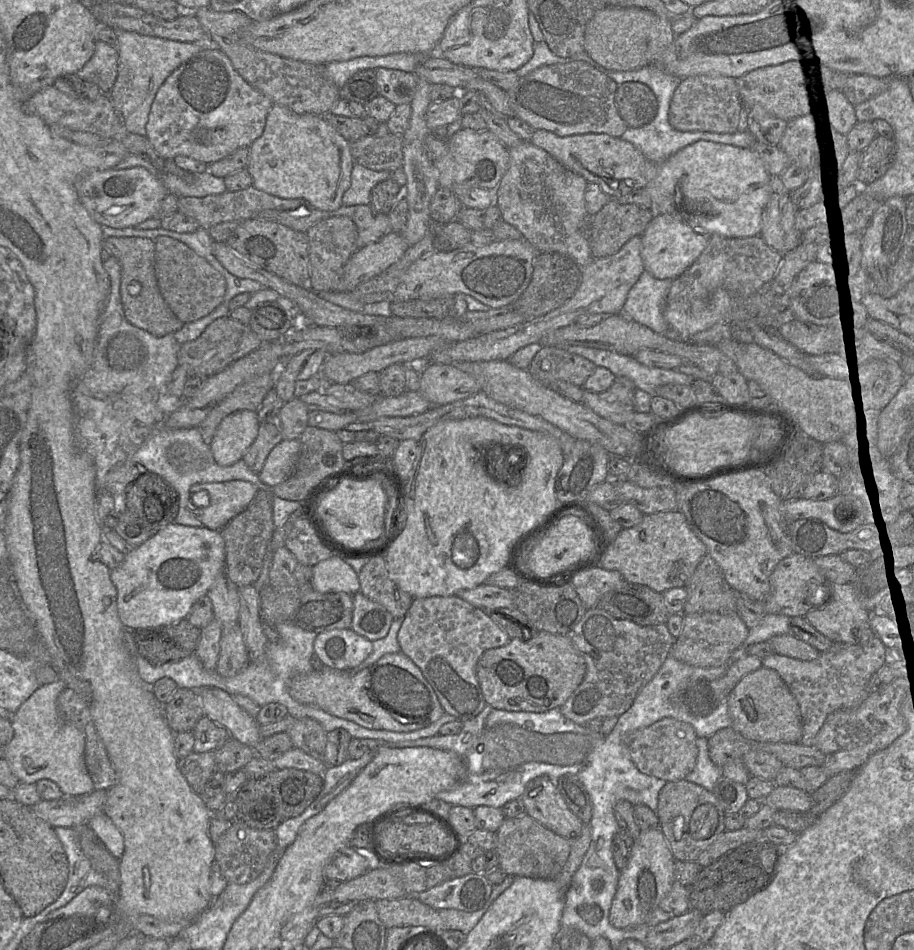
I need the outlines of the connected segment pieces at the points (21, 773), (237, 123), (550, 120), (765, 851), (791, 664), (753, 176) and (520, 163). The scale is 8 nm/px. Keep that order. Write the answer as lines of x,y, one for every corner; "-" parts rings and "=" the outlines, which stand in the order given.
61,679
39,686
11,715
14,736
3,748
3,758
19,783
36,784
41,779
48,779
55,782
64,795
87,795
95,788
85,763
85,735
64,721
58,709
58,697
65,688
=
211,45
182,63
158,89
148,116
146,137
163,159
186,156
210,165
257,140
273,105
239,74
221,49
=
585,61
535,69
506,93
512,116
527,122
535,130
547,130
558,136
603,133
621,137
628,128
615,103
618,84
=
749,842
727,852
715,862
702,867
689,885
689,909
698,910
703,916
713,911
730,912
763,890
769,883
781,849
772,843
=
871,627
863,629
860,643
833,643
829,650
812,661
801,661
775,653
762,659
762,666
780,675
800,706
803,724
803,734
799,741
801,745
814,745
815,738
831,712
857,708
869,696
866,685
886,662
887,648
=
698,140
658,164
656,175
644,188
651,197
654,213
674,215
711,236
747,238
761,234
770,199
770,179
764,162
751,149
=
530,142
510,147
508,152
507,171
494,190
501,218
517,228
539,252
566,255
584,269
593,259
586,234
586,180

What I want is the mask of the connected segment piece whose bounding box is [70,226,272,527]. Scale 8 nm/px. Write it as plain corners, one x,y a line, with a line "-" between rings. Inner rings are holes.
102,227
105,237
143,237
153,241
160,236
176,239
204,258
226,280
224,301
209,315
184,323
174,334
157,337
132,325
126,318
120,295
121,264
111,255
103,261
110,279
110,290
99,319
98,335
93,360
88,370
76,379
71,388
74,413
75,439
78,447
88,453
96,470
98,491
106,491
116,499
116,509
124,508
123,500
129,486
144,473
154,473
169,483
179,495
179,511
174,523
203,527
190,500
190,488
195,484
242,480
250,482
259,490
268,490
243,459
229,466
218,465
212,455
210,444
202,438
198,428
169,429
165,421
169,414
186,400
173,396
168,391
168,382
178,366
178,351
181,344
197,339
206,327
218,318
229,315
229,303
238,294
253,294
265,287
257,281
239,278
231,274
213,254
213,242
205,229
192,233
178,233
162,227
112,228
-
175,443
189,445
191,461
175,467
169,460
168,449

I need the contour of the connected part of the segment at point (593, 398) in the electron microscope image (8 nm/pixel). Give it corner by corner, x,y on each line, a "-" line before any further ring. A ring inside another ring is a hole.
616,376
604,392
584,390
582,403
599,416
616,424
625,424
636,412
634,396
636,386
624,376

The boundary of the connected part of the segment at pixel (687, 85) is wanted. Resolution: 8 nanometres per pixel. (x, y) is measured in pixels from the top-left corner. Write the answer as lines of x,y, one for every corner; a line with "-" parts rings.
690,76
683,78
674,92
669,122
679,131
733,134
737,132
742,106
737,79
727,76

